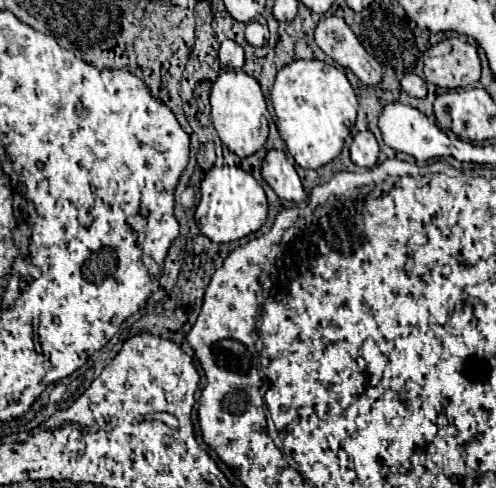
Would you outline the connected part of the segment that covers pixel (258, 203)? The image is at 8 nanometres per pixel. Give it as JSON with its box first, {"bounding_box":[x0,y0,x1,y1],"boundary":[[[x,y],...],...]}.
{"bounding_box":[196,167,266,243],"boundary":[[[214,167],[200,185],[200,203],[196,207],[196,223],[210,241],[230,243],[256,233],[266,223],[266,195],[260,183],[238,167]]]}

